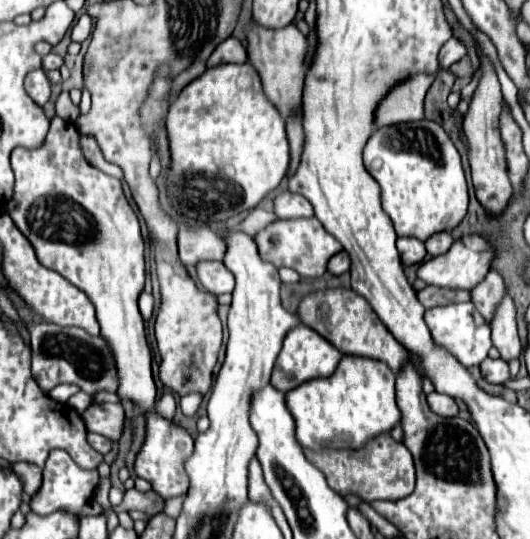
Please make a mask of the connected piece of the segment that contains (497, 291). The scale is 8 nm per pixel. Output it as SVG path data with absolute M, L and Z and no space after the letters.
M489 270L489 274L485 276L485 280L481 284L477 284L471 290L471 300L477 306L477 310L491 322L493 312L501 300L505 292L505 284L503 284L503 276L497 270Z

